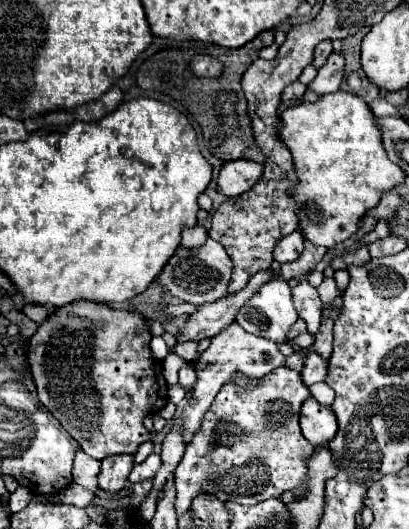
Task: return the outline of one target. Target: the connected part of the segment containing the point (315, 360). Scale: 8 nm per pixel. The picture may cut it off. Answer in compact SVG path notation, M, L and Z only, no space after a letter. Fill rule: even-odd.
M290 342L290 346L294 348L296 354L304 354L304 370L300 372L304 384L306 384L306 386L312 386L314 382L322 382L324 376L326 376L326 366L328 366L328 362L326 362L322 356L318 356L316 352L306 350L306 348L300 348L300 346L294 344L294 342Z

